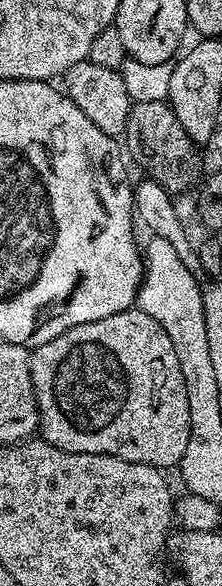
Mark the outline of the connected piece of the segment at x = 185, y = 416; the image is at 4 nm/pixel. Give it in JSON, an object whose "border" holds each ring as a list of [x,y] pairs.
{"border":[[[136,307],[124,309],[115,315],[107,315],[107,319],[95,319],[95,323],[83,323],[79,327],[71,327],[63,331],[55,339],[36,346],[30,352],[31,383],[35,387],[37,410],[41,416],[40,436],[48,445],[59,447],[72,453],[94,453],[95,455],[111,455],[131,463],[147,463],[162,471],[180,466],[183,451],[187,451],[187,439],[191,439],[191,407],[187,407],[187,387],[183,383],[183,371],[179,371],[179,359],[175,355],[175,347],[171,343],[171,335],[151,319],[143,310]]]}

